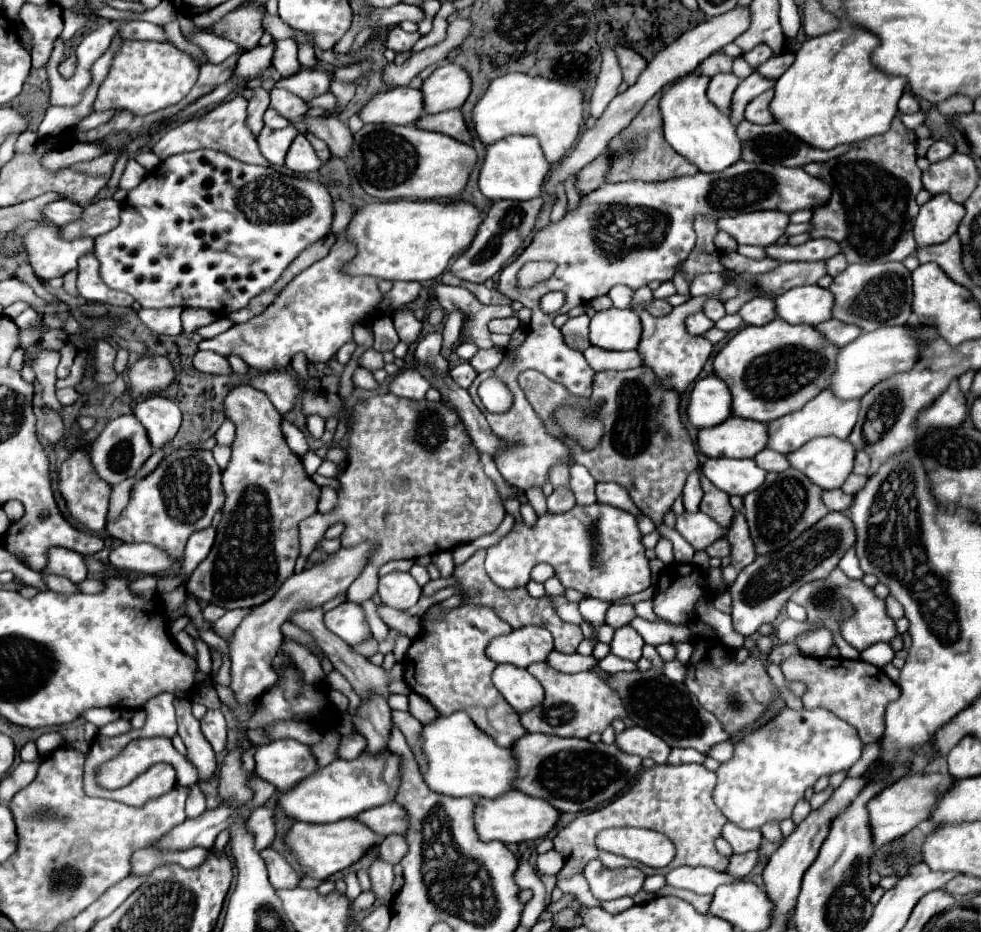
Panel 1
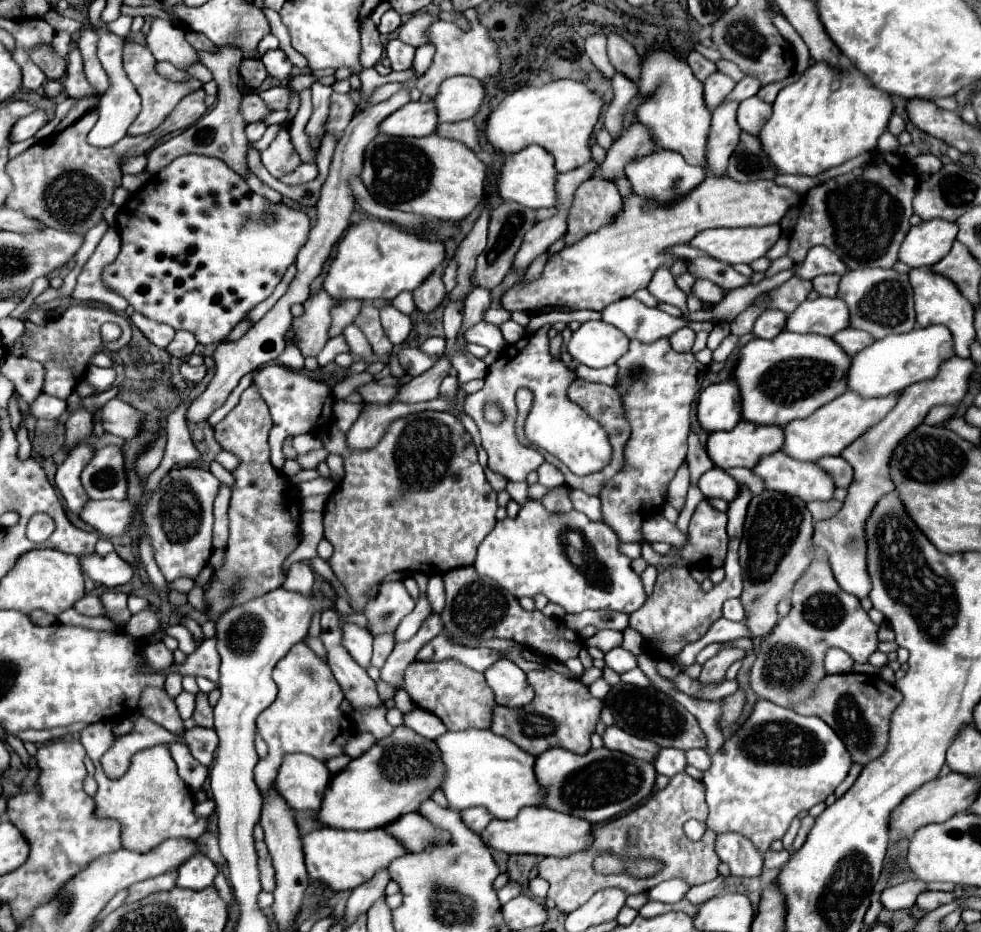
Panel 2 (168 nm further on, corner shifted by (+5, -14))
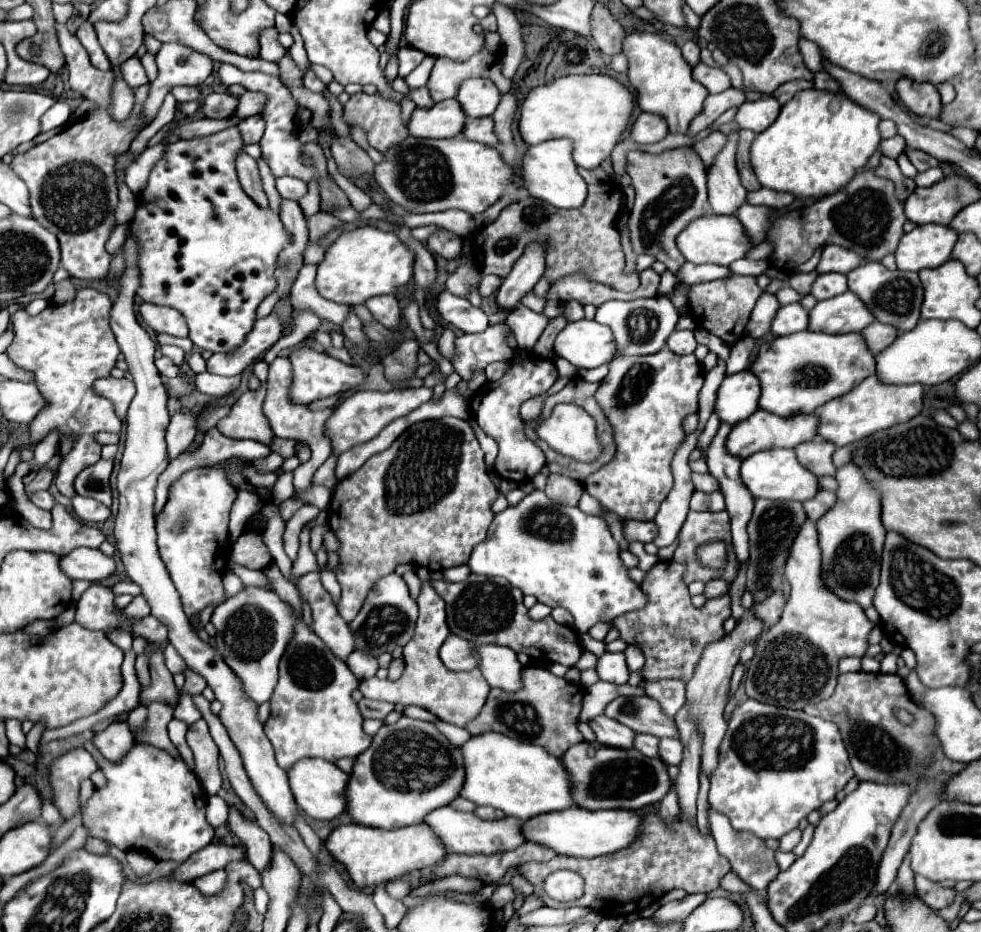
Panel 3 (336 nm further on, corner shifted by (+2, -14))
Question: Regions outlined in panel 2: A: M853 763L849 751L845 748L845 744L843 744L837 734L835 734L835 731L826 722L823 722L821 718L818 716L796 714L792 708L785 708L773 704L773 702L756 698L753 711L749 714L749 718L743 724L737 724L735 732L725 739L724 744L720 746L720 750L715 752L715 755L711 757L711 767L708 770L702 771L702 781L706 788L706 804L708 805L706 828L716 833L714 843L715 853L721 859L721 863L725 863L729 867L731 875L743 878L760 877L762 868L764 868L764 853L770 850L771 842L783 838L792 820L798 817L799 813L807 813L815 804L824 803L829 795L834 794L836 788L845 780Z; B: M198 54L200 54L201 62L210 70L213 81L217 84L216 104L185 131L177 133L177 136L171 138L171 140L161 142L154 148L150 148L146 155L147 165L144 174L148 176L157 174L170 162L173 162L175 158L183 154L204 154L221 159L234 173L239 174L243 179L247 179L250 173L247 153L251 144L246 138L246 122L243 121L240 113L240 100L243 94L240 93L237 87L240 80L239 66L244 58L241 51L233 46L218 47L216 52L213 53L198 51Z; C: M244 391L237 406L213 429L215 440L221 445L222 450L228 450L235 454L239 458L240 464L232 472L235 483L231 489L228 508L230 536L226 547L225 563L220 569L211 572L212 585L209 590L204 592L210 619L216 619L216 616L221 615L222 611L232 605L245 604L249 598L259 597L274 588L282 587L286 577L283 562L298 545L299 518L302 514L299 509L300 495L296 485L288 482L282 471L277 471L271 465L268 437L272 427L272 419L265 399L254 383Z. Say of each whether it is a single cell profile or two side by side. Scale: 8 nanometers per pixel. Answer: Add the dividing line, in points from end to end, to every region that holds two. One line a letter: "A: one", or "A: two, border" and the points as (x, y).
A: two, border (716, 833), (724, 831), (742, 833), (763, 853)
B: one
C: one

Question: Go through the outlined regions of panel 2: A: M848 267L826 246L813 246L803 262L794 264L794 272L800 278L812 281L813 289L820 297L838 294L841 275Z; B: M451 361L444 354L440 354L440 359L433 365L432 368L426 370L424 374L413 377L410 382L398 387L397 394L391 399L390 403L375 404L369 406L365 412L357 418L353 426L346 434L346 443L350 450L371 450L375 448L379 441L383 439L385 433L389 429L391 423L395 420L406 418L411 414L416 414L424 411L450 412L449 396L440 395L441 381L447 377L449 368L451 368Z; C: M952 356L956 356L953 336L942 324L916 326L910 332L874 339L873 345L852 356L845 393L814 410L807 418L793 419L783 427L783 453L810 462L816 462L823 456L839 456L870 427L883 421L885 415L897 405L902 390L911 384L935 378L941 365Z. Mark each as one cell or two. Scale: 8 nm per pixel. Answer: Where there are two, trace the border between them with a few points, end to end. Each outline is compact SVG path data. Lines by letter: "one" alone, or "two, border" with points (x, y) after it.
A: two, border (840, 275), (837, 273), (824, 273), (817, 275), (812, 281)
B: two, border (439, 395), (424, 402), (390, 403)
C: two, border (848, 389), (853, 389), (864, 397), (879, 396), (895, 391), (901, 392)

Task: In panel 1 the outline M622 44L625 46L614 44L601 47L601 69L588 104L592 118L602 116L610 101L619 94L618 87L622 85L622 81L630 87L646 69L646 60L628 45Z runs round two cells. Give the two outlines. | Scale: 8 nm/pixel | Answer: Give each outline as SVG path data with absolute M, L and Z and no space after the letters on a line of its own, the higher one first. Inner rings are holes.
M614 44L617 60L623 75L623 82L626 82L627 87L636 83L640 74L646 69L646 60L640 54L637 54L628 45L617 46Z
M614 46L601 47L601 69L596 77L590 96L588 112L592 118L600 118L610 101L619 94L623 75L616 57Z

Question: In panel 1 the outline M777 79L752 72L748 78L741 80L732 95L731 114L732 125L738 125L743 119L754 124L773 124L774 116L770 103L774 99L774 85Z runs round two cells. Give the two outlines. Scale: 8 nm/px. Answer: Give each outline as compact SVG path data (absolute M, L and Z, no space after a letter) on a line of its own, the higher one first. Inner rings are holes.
M752 72L748 78L741 80L732 95L731 114L729 116L732 125L738 125L744 119L746 106L751 100L769 89L774 89L776 82L777 79L768 79L758 72Z
M769 89L751 100L746 106L744 119L754 124L773 124L775 119L770 110L770 103L774 99L774 93L773 89Z

